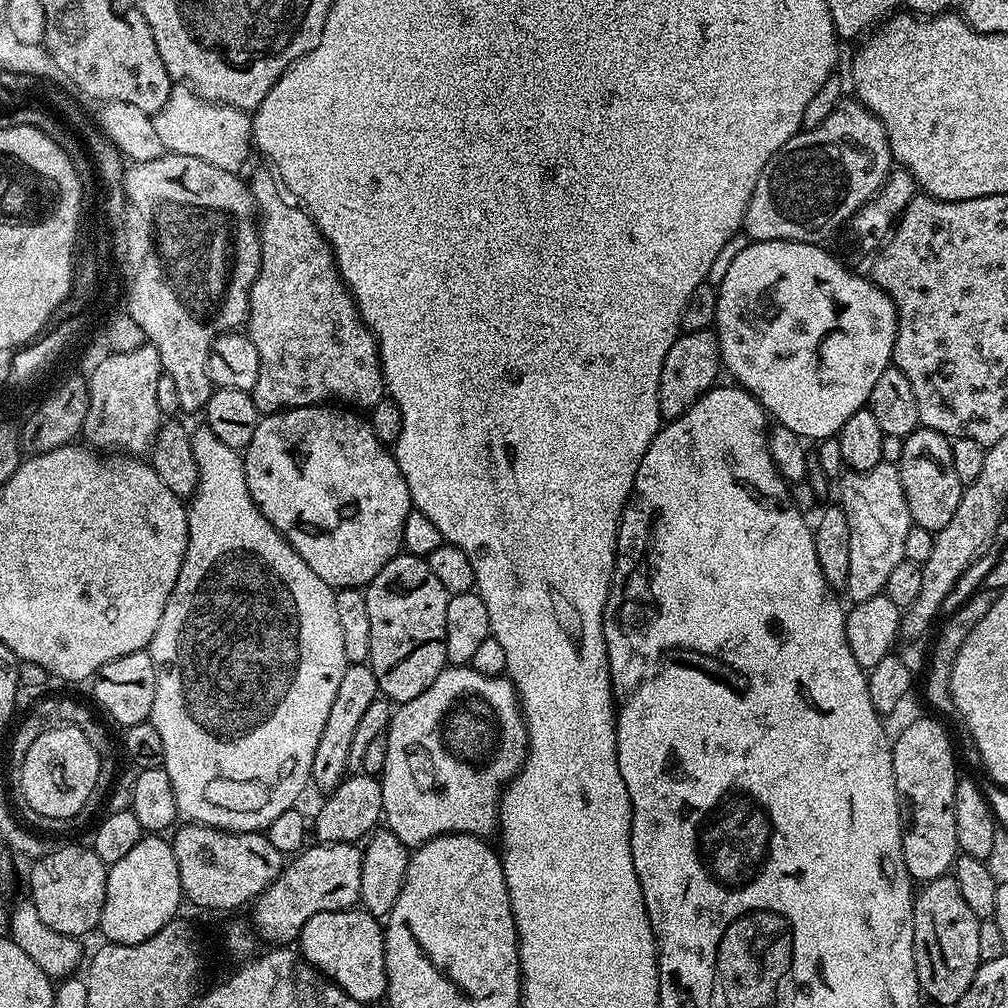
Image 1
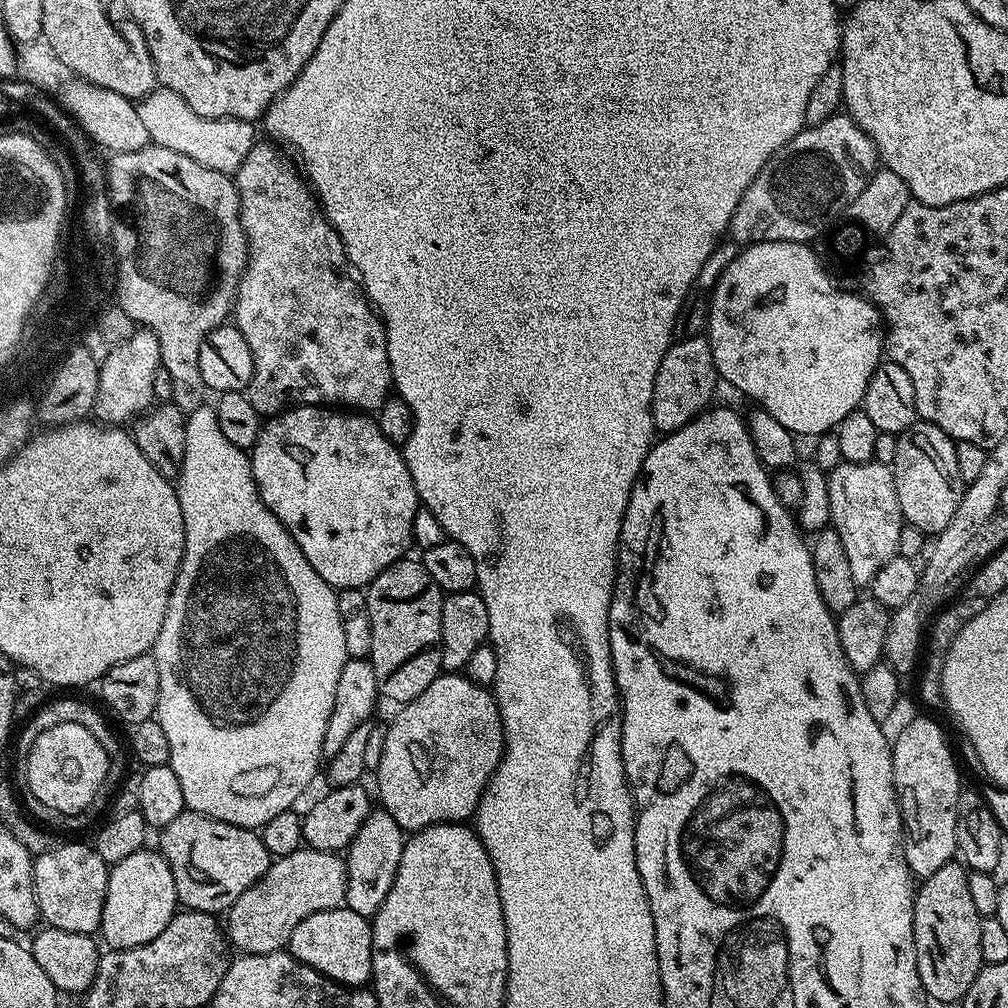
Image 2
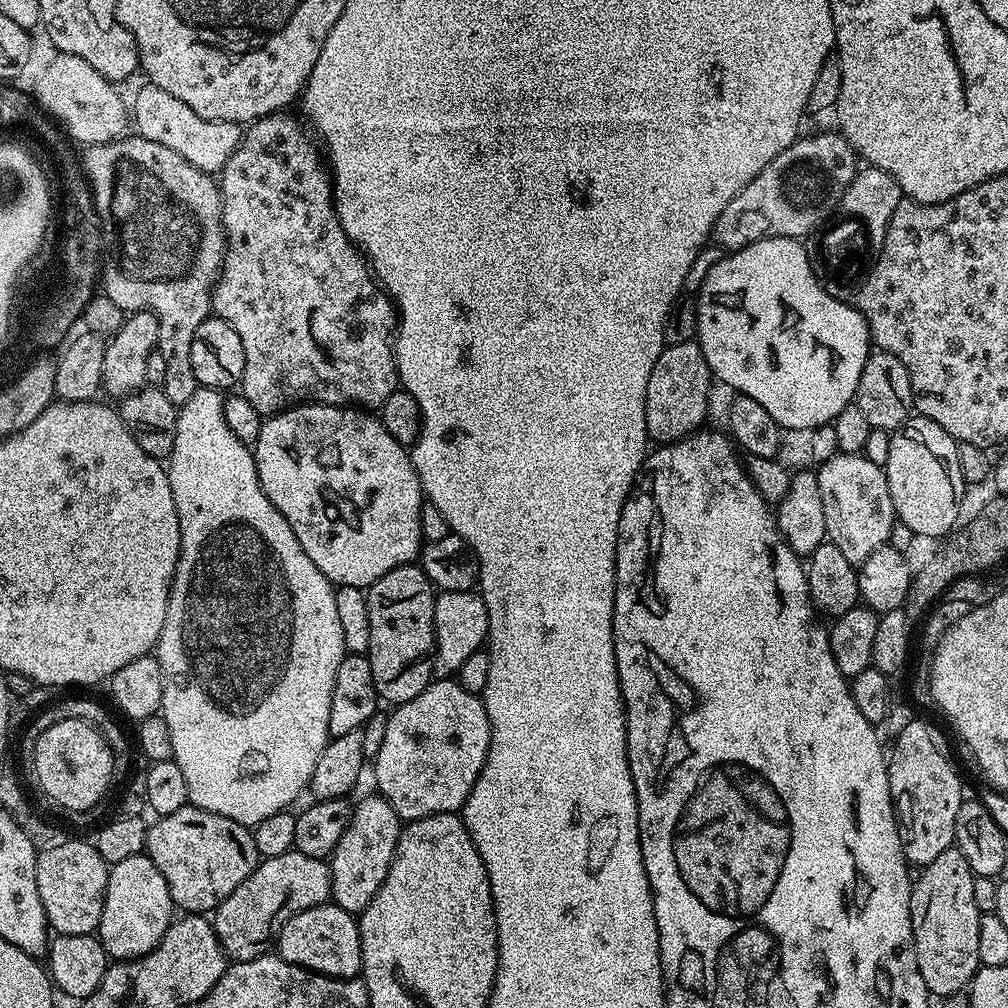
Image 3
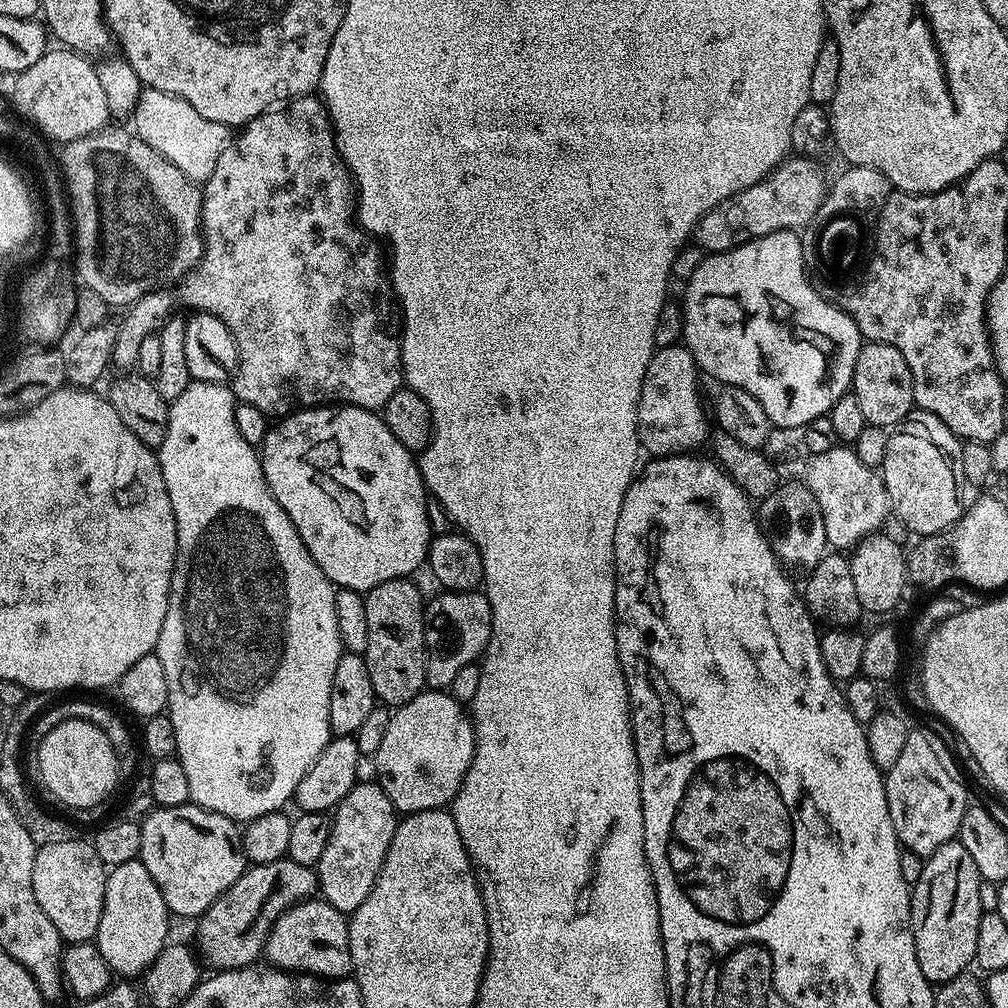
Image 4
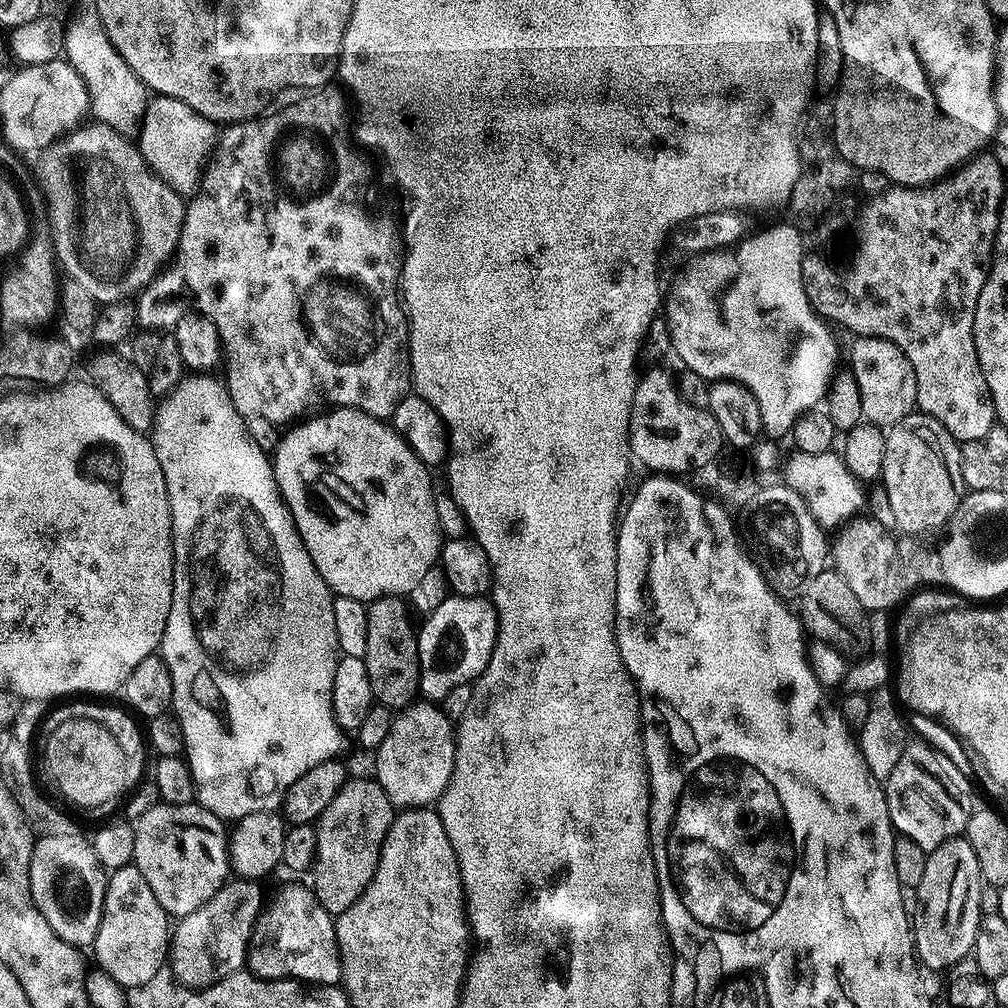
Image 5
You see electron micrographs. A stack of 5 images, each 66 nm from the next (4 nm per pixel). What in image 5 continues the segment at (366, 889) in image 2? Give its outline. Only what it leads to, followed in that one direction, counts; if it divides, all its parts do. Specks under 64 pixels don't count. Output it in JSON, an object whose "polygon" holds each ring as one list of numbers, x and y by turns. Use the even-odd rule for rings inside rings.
{"polygon":[[349,778,342,790,334,794,334,802,330,802,320,816,315,827,318,850,316,863,310,869,310,887,318,902,322,902,333,918,350,910,350,906,358,902,362,890,370,886,370,878,374,878,374,870,378,870,382,846,386,842,393,815,390,798,386,798,386,790,382,790,375,778]]}

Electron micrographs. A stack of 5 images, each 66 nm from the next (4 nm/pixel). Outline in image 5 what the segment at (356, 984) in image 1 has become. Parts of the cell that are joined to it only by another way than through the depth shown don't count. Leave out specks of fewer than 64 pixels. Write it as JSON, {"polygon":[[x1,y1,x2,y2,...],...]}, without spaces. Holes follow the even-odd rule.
{"polygon":[[296,884,265,907,252,943,248,945,247,971,264,980,302,980,310,984,339,985,342,962,336,937,336,922,318,902,311,887]]}

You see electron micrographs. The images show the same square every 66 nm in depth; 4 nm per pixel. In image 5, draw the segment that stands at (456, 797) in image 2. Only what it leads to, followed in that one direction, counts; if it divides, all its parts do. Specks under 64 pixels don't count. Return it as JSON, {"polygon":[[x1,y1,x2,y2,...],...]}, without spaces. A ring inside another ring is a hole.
{"polygon":[[413,702,397,711,392,725,374,752,374,778,386,790,393,809,423,808,439,801,450,782,456,757,456,729,453,717,436,702]]}

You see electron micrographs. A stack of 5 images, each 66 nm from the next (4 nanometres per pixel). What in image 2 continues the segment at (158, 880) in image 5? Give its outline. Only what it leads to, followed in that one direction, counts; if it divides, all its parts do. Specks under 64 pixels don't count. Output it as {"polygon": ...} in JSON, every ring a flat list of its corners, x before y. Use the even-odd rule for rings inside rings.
{"polygon":[[191,810,178,814,178,818,174,818,174,822,170,822,170,826,159,829,158,836,160,836,158,851,166,858,166,862,170,866,170,874,174,874,177,901,185,909,194,911,213,914,227,913,232,904,238,902,238,898,242,898,242,894,246,894,246,890,250,890,250,886,254,886,254,882,258,882,264,877,274,859,266,850,259,831,227,824]]}

